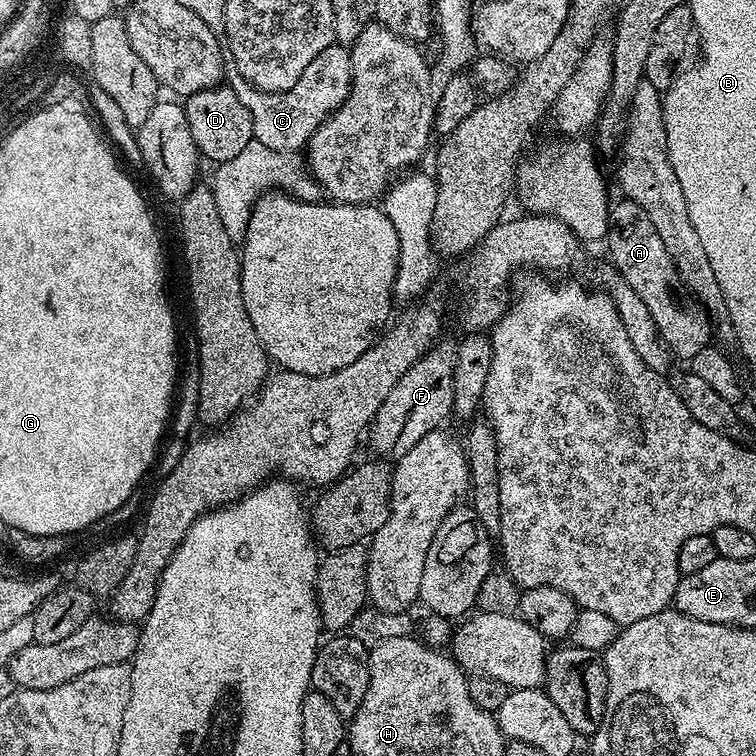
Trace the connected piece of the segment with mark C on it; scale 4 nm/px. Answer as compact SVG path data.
M333 46L326 49L310 62L306 70L302 72L297 84L285 92L268 94L253 87L249 81L237 74L232 78L230 87L234 90L234 94L238 94L238 98L242 98L242 106L246 106L252 115L254 138L262 146L270 146L270 150L299 153L307 145L314 130L318 130L318 126L322 126L322 122L326 122L328 116L338 111L342 102L346 102L352 89L352 53L347 47Z

